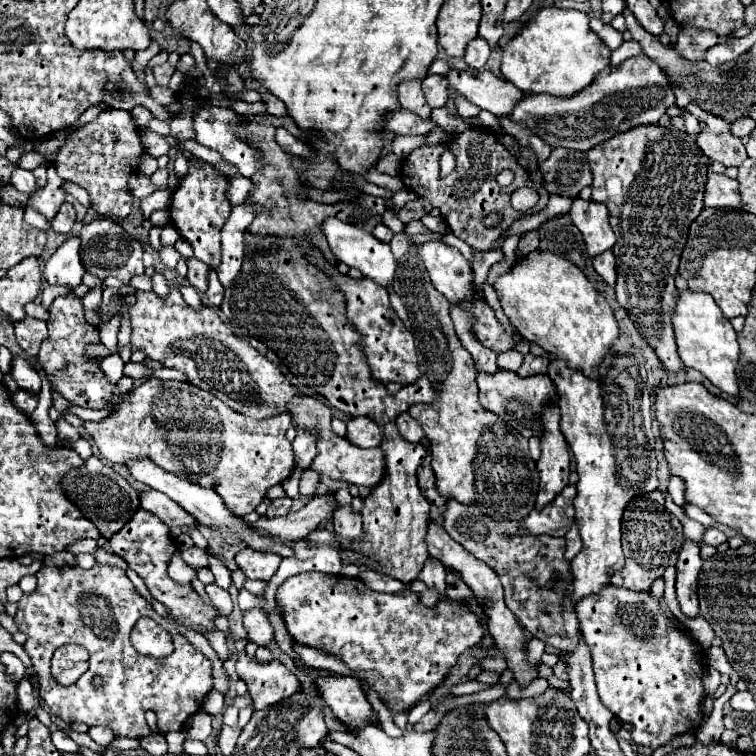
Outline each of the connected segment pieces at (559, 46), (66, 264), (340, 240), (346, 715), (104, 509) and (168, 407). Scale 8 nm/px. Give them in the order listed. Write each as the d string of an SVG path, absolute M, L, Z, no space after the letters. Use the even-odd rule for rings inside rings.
M556 6L542 8L522 30L504 46L502 76L532 94L566 96L576 94L592 84L592 78L610 62L610 48L588 26L588 14L578 10L560 10Z
M70 236L48 260L44 266L44 278L52 286L66 286L66 288L76 288L82 284L84 276L84 266L80 262L78 254L78 242L76 236Z
M326 218L322 222L322 232L330 244L330 250L334 252L334 256L348 264L350 268L358 268L366 278L374 280L376 284L388 288L392 284L394 272L396 272L396 258L392 256L392 250L388 244L380 242L378 238L374 238L370 232L366 232L364 228L356 228L350 222L342 222L338 218Z
M326 676L314 678L314 682L318 690L322 690L322 698L332 708L334 716L342 720L352 732L374 726L374 722L378 722L378 712L366 700L356 678Z
M90 456L84 460L80 468L72 468L70 472L66 472L60 480L60 488L66 494L66 498L72 500L72 504L76 504L80 512L96 524L100 536L104 536L106 540L114 536L140 508L140 494L120 474L106 466L98 456Z
M148 378L138 388L132 388L128 398L122 400L116 410L112 410L112 414L102 422L84 422L88 436L96 442L106 460L122 464L124 458L152 458L152 462L156 462L164 470L180 478L188 478L192 484L198 484L202 488L216 490L226 508L238 516L252 512L266 496L266 490L270 486L282 484L294 472L292 444L286 440L286 430L290 426L292 422L288 422L284 414L256 422L252 418L236 414L216 396L188 382L164 382L158 378Z

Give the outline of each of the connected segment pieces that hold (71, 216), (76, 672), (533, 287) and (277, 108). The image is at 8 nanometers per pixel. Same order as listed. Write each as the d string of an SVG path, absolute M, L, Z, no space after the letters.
M64 202L58 210L58 214L54 216L54 220L50 222L52 230L58 232L58 234L70 234L72 232L72 226L76 222L76 212L74 212L74 206Z
M78 644L60 646L52 658L52 676L68 686L88 670L88 650Z
M534 250L524 260L514 264L506 274L502 274L494 282L494 290L498 292L498 300L502 304L504 314L508 316L512 326L522 334L522 338L538 344L556 358L566 360L570 368L582 370L588 378L596 378L598 366L602 358L608 354L610 344L618 338L620 328L606 298L594 290L594 286L588 282L588 278L578 266L574 266L570 260L558 254Z
M262 92L260 100L266 104L266 110L268 110L270 116L284 116L286 114L284 102L280 102L278 98L274 98L270 92Z

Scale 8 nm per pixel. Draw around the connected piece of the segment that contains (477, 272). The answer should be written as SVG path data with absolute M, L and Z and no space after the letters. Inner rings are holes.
M492 250L488 254L478 254L474 252L474 260L472 260L472 270L474 270L474 280L478 284L478 288L482 286L482 282L488 276L488 270L494 262L500 262L504 258L504 254L500 250Z

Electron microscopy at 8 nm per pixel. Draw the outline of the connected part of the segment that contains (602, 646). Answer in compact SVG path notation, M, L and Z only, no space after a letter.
M606 586L600 594L596 596L588 596L588 598L582 598L578 602L578 608L576 608L576 614L578 614L578 620L580 620L580 630L582 630L582 636L586 640L586 644L590 646L592 650L592 660L594 660L594 674L596 674L596 682L598 682L598 694L600 694L600 700L604 702L604 706L608 706L612 710L612 714L622 720L622 722L628 722L632 726L632 740L636 746L646 746L646 748L660 748L664 744L668 744L674 736L680 736L680 734L686 734L686 732L696 732L700 728L700 722L702 722L702 700L704 700L704 684L702 684L702 674L704 674L704 664L698 656L700 648L698 644L692 642L690 636L686 636L684 632L680 632L678 628L672 626L672 612L668 610L668 606L664 602L656 602L648 592L632 592L632 590L626 590L626 588L618 588L618 586Z

